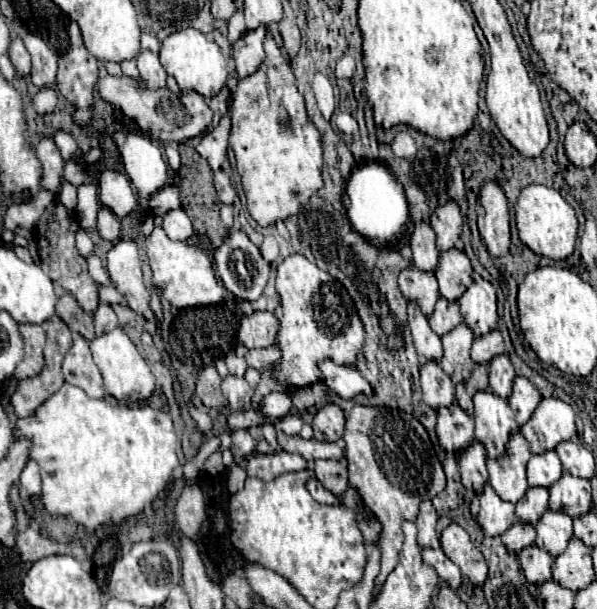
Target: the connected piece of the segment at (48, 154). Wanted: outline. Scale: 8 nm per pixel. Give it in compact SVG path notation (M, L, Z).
M45 137L37 143L35 147L37 151L37 157L43 165L43 179L41 179L41 185L45 189L51 189L51 191L59 191L61 189L61 175L63 175L63 157L55 145L55 141L51 137Z

